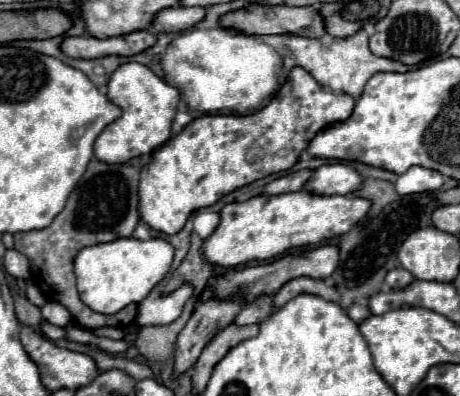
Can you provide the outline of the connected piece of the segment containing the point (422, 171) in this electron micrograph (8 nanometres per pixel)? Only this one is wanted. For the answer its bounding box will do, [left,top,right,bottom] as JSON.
[395,167,443,195]

